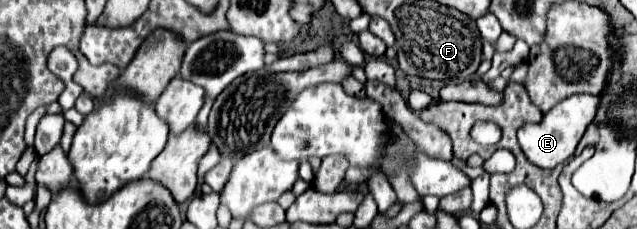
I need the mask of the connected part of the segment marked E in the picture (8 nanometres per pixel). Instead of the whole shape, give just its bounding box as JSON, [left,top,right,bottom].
[519,94,599,170]

